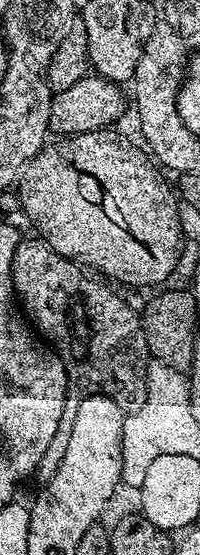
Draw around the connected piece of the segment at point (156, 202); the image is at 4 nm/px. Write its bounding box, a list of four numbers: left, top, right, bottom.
[16,129,184,288]

